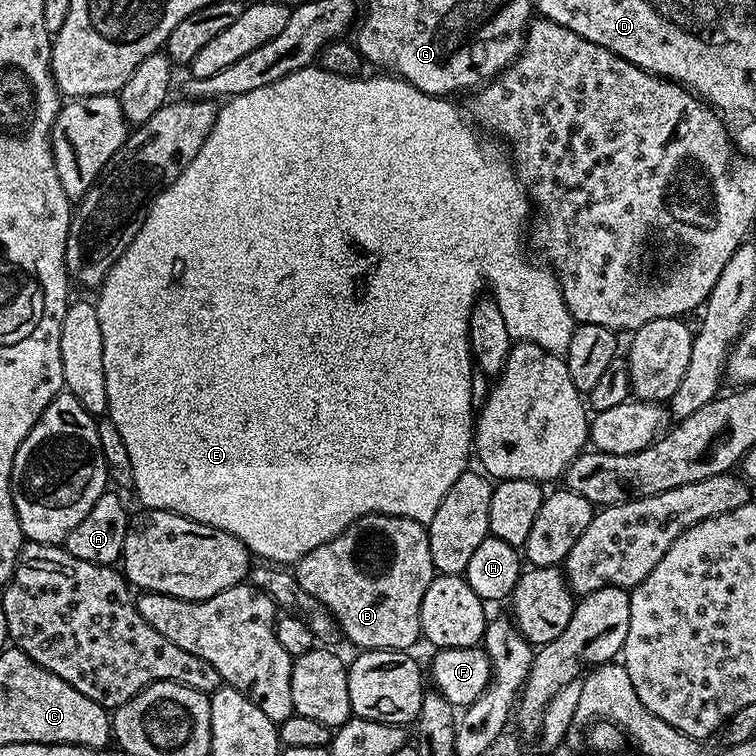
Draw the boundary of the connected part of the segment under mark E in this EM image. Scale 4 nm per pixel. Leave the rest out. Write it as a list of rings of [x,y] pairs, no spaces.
[[[313,66],[298,70],[294,74],[286,74],[286,78],[278,78],[278,82],[270,82],[270,86],[250,90],[250,94],[231,97],[225,103],[228,105],[217,111],[214,126],[206,142],[202,142],[202,150],[198,150],[194,162],[190,162],[190,166],[182,170],[182,174],[168,189],[156,195],[155,202],[148,207],[148,215],[140,224],[134,242],[130,242],[122,258],[114,262],[110,274],[98,289],[100,297],[95,297],[94,300],[98,310],[98,322],[102,322],[102,370],[106,370],[106,398],[108,399],[106,416],[118,428],[122,442],[126,444],[130,467],[133,471],[131,487],[136,488],[137,498],[144,503],[141,505],[145,509],[166,510],[190,518],[194,522],[209,524],[218,530],[226,530],[226,534],[234,534],[234,538],[241,540],[253,557],[264,562],[271,562],[276,566],[295,565],[296,561],[310,554],[310,550],[329,544],[338,534],[342,534],[344,528],[350,527],[358,518],[373,516],[375,512],[387,516],[410,518],[425,526],[434,518],[434,510],[438,510],[450,486],[454,486],[454,482],[458,482],[460,475],[469,467],[468,456],[470,460],[470,453],[474,448],[474,408],[472,412],[474,365],[468,341],[468,323],[472,306],[478,299],[476,291],[479,290],[483,280],[492,287],[491,299],[498,302],[498,310],[502,310],[502,318],[506,318],[506,330],[510,330],[513,341],[529,340],[542,346],[547,352],[564,354],[570,346],[574,327],[572,315],[564,301],[564,292],[560,288],[560,281],[557,280],[555,272],[543,263],[535,264],[524,253],[526,225],[530,220],[530,201],[523,184],[517,177],[509,153],[505,149],[503,152],[499,148],[501,147],[499,143],[496,145],[488,140],[480,140],[481,133],[469,123],[466,116],[464,121],[463,114],[451,104],[453,102],[451,99],[426,94],[407,80],[392,74],[368,75],[343,76],[327,72],[322,67]]]

